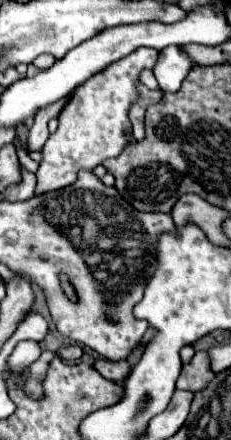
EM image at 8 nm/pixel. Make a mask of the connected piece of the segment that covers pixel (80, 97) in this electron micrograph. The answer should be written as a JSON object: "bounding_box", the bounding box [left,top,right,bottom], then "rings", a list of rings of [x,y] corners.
{"bounding_box":[36,48,158,194],"rings":[[[138,48],[130,56],[94,74],[74,90],[66,110],[62,110],[58,116],[58,130],[50,134],[48,142],[42,148],[40,168],[36,172],[36,194],[66,188],[76,180],[78,170],[92,170],[102,160],[114,158],[122,152],[122,148],[128,144],[126,132],[132,130],[128,110],[138,96],[134,84],[138,82],[138,74],[144,68],[154,68],[156,60],[158,52],[154,52],[152,48]]]}

